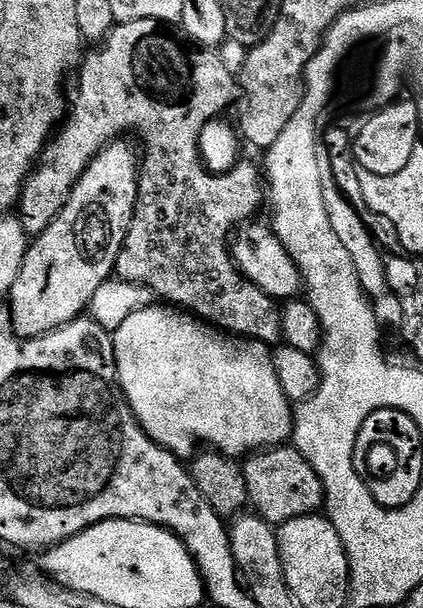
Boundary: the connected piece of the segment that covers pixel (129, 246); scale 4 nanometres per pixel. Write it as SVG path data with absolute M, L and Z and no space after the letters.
M126 20L120 23L117 23L115 27L113 27L111 34L106 37L102 43L99 45L100 52L92 52L83 57L78 65L78 73L80 72L80 77L76 80L76 93L71 93L70 96L70 107L67 109L66 115L58 129L55 133L53 139L48 141L48 144L44 148L44 153L40 156L39 160L36 161L33 169L31 172L28 173L27 180L24 181L23 188L20 189L20 203L18 205L18 219L20 225L22 226L22 230L28 235L29 238L35 238L37 236L41 236L41 234L46 230L46 226L50 226L50 222L58 215L58 213L62 210L62 206L68 201L68 196L72 192L72 187L78 183L80 180L80 175L83 174L86 169L88 168L88 163L100 153L100 151L104 148L107 148L109 143L115 141L117 138L123 137L120 136L123 132L136 132L136 136L138 139L144 143L144 152L142 148L142 159L139 161L138 167L140 169L140 185L138 186L138 198L136 199L136 209L134 210L134 218L130 222L130 230L126 234L126 238L124 239L124 245L122 246L122 250L118 254L118 258L116 259L116 271L115 275L119 277L119 279L125 280L126 282L130 282L131 284L141 284L142 287L150 289L152 291L153 297L159 298L160 296L162 299L161 301L167 302L169 305L175 306L181 310L187 310L191 315L229 333L235 334L238 336L246 336L249 340L263 340L265 342L272 342L272 339L279 337L282 332L282 316L281 313L278 311L278 304L275 299L269 297L266 293L264 293L258 286L249 283L247 277L243 275L237 268L235 262L232 260L232 253L230 251L230 237L239 229L241 226L247 225L249 221L253 219L252 216L255 214L256 211L259 210L260 207L265 207L266 204L266 180L265 177L262 175L261 169L255 168L252 164L244 164L244 162L237 163L236 167L231 168L229 172L222 172L219 174L213 174L208 171L207 168L204 166L204 161L200 159L200 135L202 134L202 130L205 128L206 125L209 124L211 120L223 117L225 115L224 111L227 110L228 107L235 105L238 100L238 80L237 77L234 75L233 69L232 72L230 69L227 68L226 65L223 64L222 61L216 57L217 53L212 50L205 50L199 46L193 46L187 39L181 38L179 35L178 37L175 36L175 31L169 30L165 25L161 24L158 20Z

